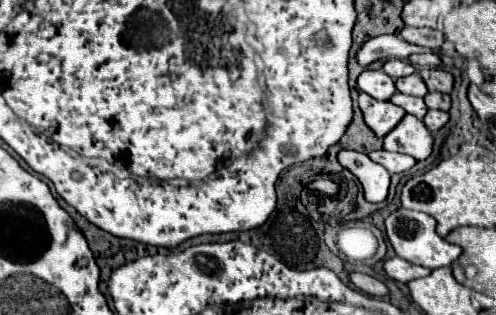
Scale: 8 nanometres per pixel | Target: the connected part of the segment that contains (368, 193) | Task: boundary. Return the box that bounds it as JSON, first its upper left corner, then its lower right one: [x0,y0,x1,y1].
[338,150,390,202]

